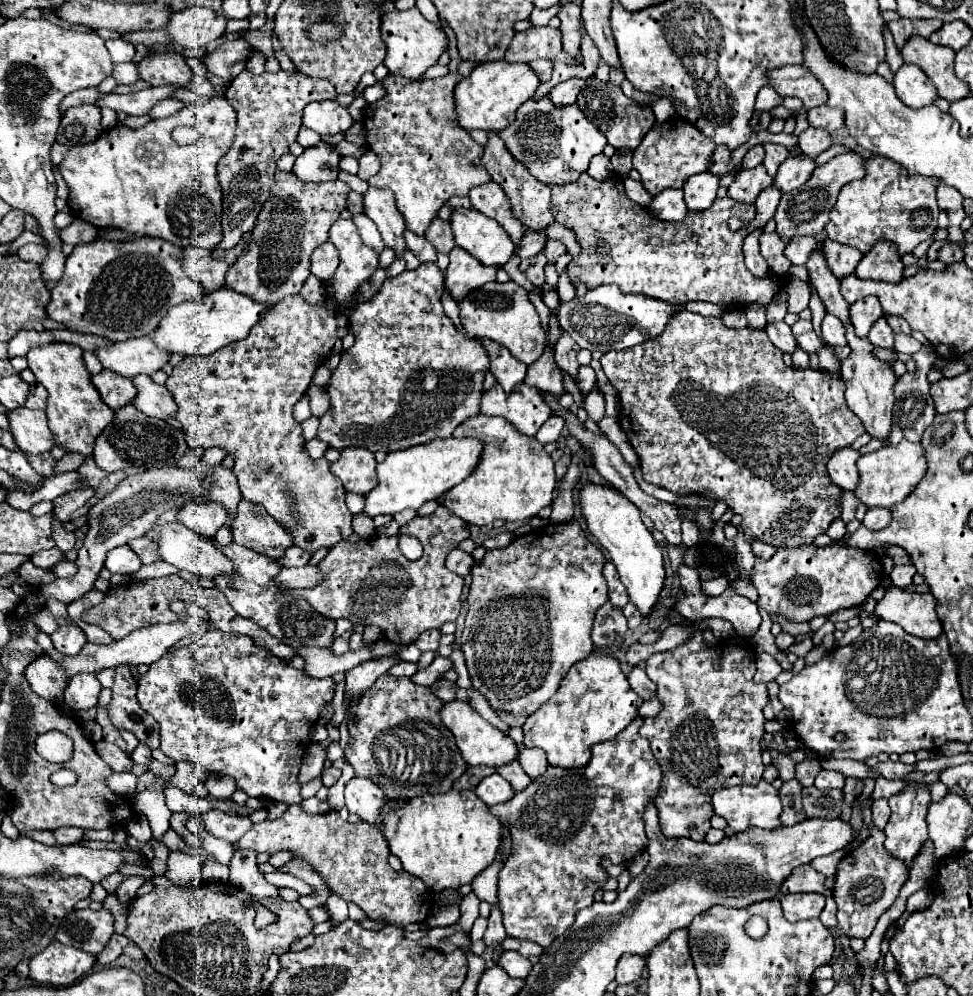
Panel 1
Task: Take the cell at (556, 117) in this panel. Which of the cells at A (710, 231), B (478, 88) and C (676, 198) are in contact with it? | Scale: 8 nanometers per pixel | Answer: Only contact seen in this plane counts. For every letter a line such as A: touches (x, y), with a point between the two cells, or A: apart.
A: touches (568, 182)
B: touches (514, 114)
C: apart

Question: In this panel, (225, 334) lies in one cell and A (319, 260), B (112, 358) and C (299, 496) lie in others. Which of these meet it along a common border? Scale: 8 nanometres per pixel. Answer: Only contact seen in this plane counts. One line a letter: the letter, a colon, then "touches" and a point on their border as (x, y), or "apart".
A: apart
B: touches (157, 346)
C: touches (230, 342)

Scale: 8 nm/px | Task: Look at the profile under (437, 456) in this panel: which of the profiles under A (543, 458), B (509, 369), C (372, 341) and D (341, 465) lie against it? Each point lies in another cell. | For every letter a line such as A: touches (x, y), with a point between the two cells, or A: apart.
A: touches (475, 465)
B: apart
C: touches (421, 444)
D: touches (376, 481)

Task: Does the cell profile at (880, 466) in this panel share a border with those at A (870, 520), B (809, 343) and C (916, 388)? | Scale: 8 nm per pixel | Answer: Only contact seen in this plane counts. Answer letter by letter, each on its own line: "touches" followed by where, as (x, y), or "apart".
A: touches (880, 506)
B: apart
C: touches (901, 441)

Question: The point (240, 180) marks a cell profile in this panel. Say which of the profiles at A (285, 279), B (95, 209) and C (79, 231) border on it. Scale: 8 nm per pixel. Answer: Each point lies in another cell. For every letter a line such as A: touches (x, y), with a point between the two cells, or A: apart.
A: touches (266, 200)
B: touches (219, 161)
C: apart

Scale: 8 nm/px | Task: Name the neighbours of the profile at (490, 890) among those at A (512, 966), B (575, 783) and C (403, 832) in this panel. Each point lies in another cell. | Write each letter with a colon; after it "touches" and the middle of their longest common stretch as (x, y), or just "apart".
A: apart
B: touches (497, 881)
C: touches (487, 867)

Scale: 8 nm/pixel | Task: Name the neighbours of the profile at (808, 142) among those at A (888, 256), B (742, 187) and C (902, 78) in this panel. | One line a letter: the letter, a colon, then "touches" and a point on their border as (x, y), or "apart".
A: apart
B: apart
C: apart

